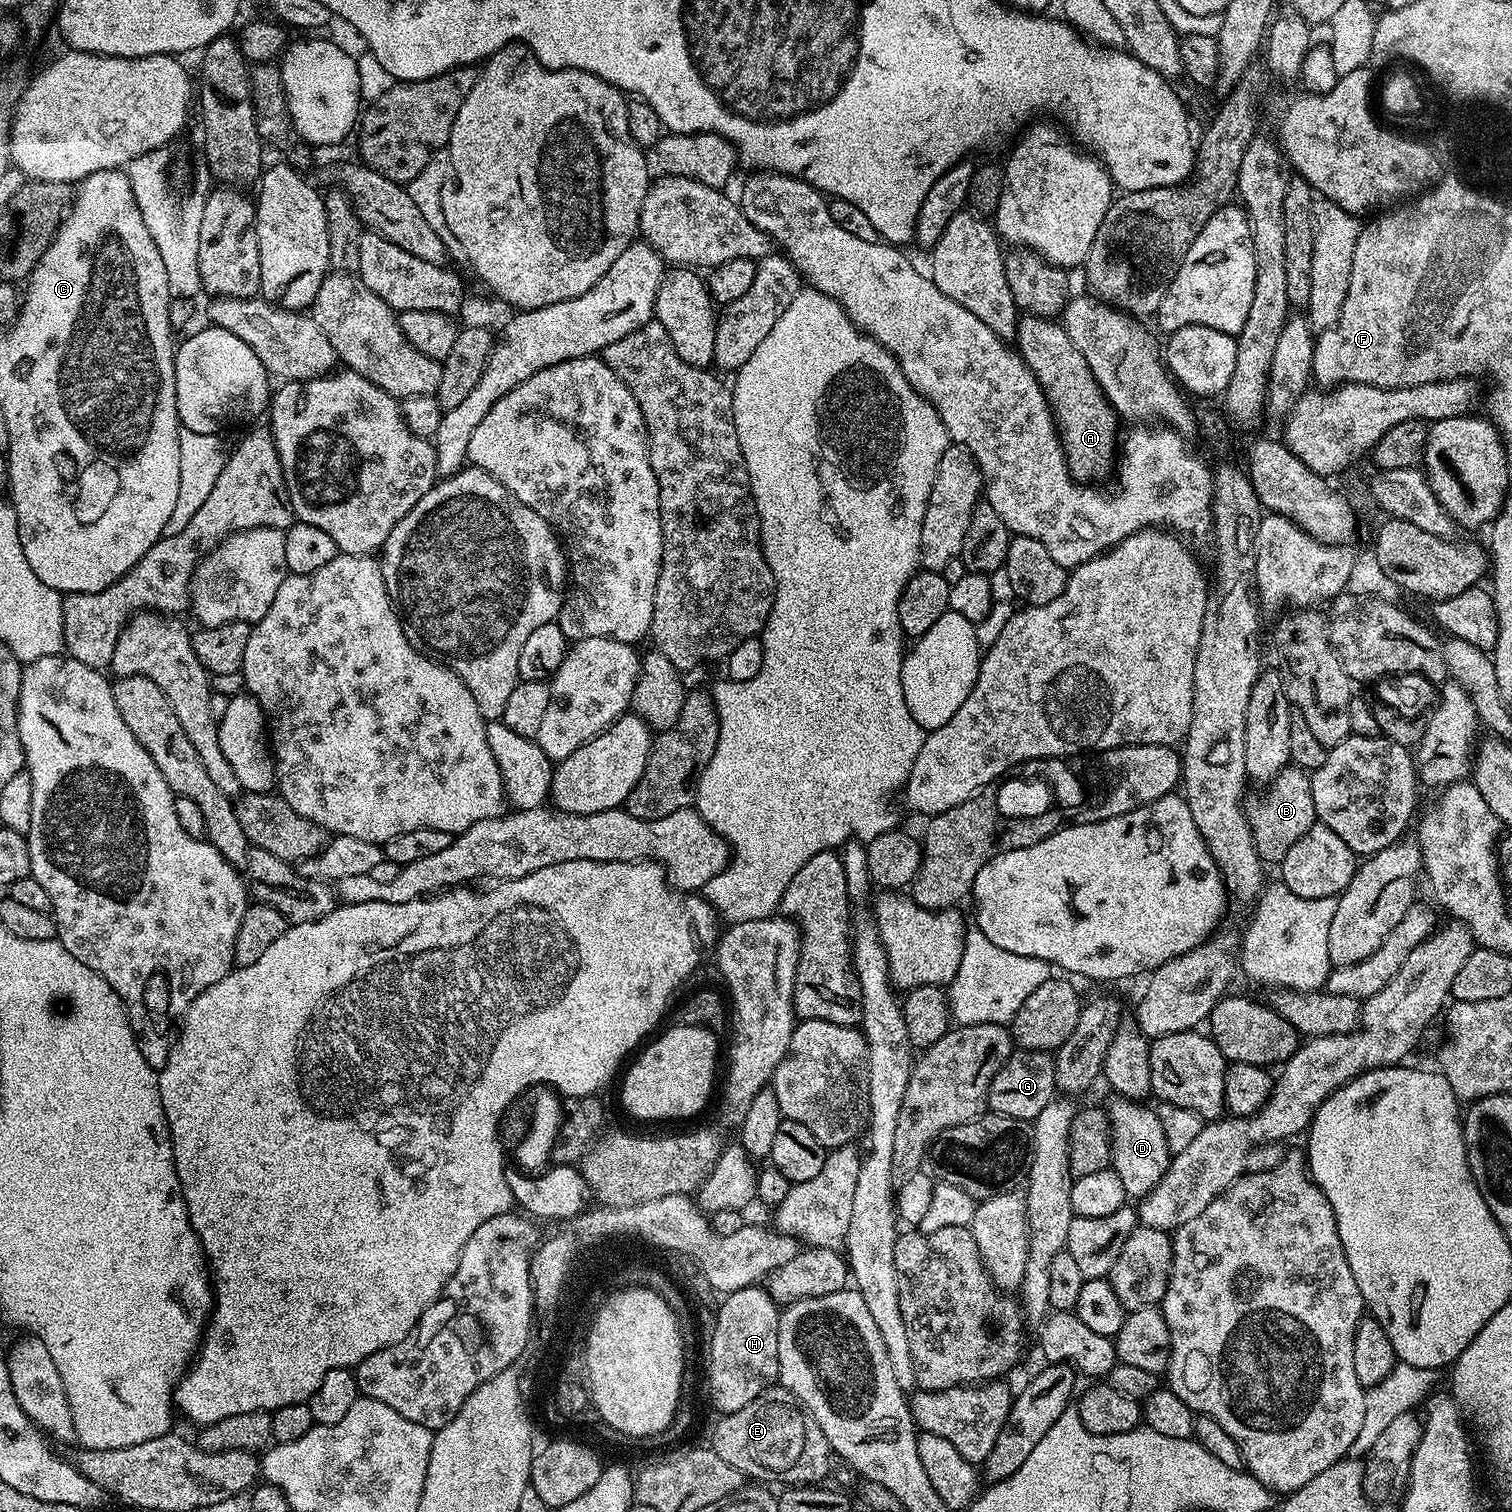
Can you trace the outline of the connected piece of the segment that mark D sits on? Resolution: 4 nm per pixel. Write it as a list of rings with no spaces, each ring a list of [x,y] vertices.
[[[1116,1098],[1112,1105],[1107,1105],[1108,1126],[1112,1129],[1112,1171],[1118,1174],[1118,1178],[1122,1178],[1122,1186],[1124,1187],[1125,1197],[1143,1198],[1148,1195],[1150,1190],[1154,1190],[1154,1186],[1158,1186],[1158,1182],[1166,1174],[1168,1165],[1172,1163],[1173,1152],[1169,1150],[1166,1142],[1166,1134],[1162,1131],[1162,1122],[1158,1122],[1158,1114],[1155,1107],[1149,1106],[1144,1102],[1134,1100],[1126,1100]]]

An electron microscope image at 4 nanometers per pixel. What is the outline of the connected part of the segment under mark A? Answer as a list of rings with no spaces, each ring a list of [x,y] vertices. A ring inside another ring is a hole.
[[[1021,315],[1016,321],[1014,347],[1034,374],[1052,407],[1072,479],[1088,482],[1093,479],[1091,476],[1111,473],[1118,452],[1118,415],[1091,373],[1082,350],[1075,348],[1063,324],[1047,316]]]

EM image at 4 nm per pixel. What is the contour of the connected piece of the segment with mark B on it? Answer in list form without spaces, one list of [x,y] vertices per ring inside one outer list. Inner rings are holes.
[[[1289,766],[1282,769],[1263,792],[1264,797],[1253,808],[1251,805],[1246,815],[1260,859],[1265,865],[1276,866],[1282,858],[1286,858],[1290,846],[1294,846],[1294,842],[1298,842],[1298,838],[1302,838],[1302,834],[1306,834],[1317,823],[1312,778],[1305,769]]]

